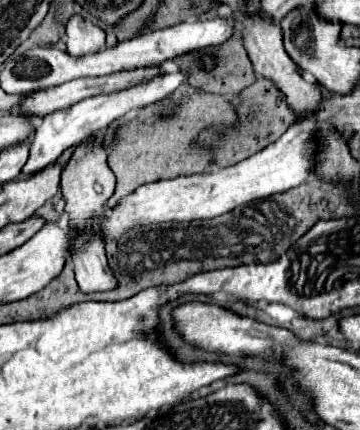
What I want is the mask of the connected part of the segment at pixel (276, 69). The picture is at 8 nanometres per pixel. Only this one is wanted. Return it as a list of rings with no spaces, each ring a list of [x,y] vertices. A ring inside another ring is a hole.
[[[253,21],[245,25],[243,29],[243,39],[245,39],[245,49],[249,53],[249,59],[253,63],[253,71],[257,77],[267,77],[277,83],[277,87],[285,93],[287,103],[301,115],[311,115],[315,109],[321,107],[321,89],[315,83],[309,83],[305,77],[297,73],[295,63],[283,49],[281,41],[281,29],[275,25],[269,25],[269,21]]]

